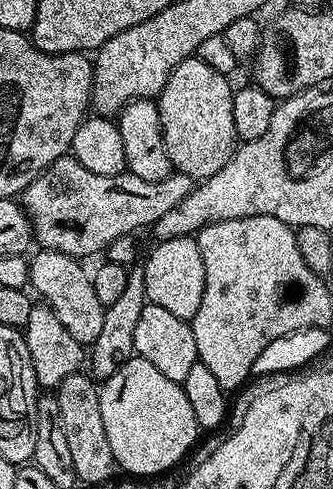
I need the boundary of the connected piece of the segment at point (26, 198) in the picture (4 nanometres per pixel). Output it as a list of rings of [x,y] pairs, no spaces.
[[[70,154],[62,155],[57,161],[50,163],[39,176],[24,189],[21,196],[21,206],[31,219],[33,239],[40,248],[66,255],[84,257],[106,252],[107,246],[117,237],[135,235],[138,227],[154,228],[158,219],[165,217],[169,209],[177,209],[185,197],[194,189],[196,180],[188,175],[173,173],[161,181],[141,181],[141,177],[124,173],[113,177],[101,177],[101,173],[89,173],[85,165],[72,159]]]

